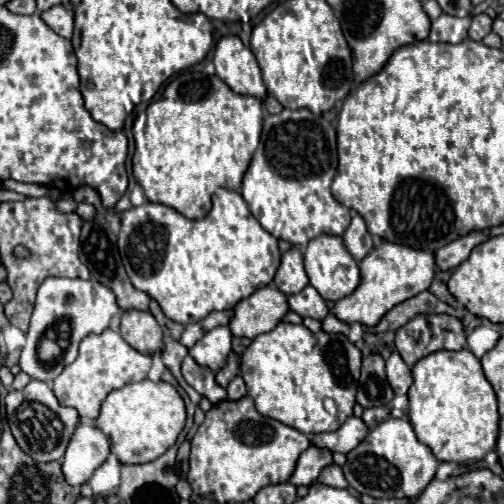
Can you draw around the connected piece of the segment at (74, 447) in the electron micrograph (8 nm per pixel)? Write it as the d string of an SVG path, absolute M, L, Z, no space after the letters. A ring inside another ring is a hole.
M80 423L66 449L62 471L70 485L86 483L110 453L108 437L92 423Z

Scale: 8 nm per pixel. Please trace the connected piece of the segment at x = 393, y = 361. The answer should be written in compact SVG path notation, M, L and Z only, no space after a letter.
M396 351L386 361L386 373L388 373L388 381L394 389L394 393L406 395L406 391L412 385L412 375L410 375L410 367L400 359L400 355Z

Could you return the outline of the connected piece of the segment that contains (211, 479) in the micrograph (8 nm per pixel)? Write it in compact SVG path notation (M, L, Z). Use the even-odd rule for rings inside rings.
M250 395L238 401L220 401L206 413L204 423L192 437L190 469L186 481L192 491L220 503L250 501L262 487L284 483L290 479L300 453L310 445L310 439L274 419L264 419Z

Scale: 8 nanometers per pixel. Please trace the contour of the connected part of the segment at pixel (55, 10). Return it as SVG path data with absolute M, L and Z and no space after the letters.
M62 5L50 7L50 9L44 11L40 17L42 17L42 21L44 21L52 31L56 31L58 35L62 35L62 37L66 37L66 39L72 37L74 17L72 17Z

